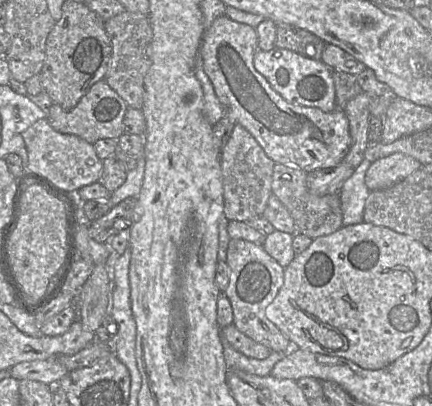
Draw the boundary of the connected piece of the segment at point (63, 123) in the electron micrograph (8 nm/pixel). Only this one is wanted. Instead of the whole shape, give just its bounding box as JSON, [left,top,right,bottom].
[47,79,127,144]

